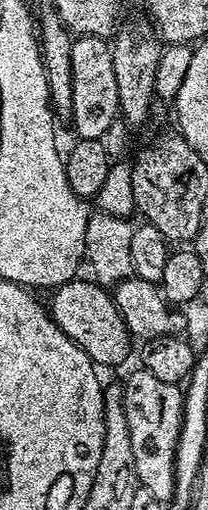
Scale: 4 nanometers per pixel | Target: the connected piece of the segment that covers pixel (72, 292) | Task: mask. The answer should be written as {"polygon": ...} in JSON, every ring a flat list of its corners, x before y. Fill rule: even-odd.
{"polygon":[[77,278,61,284,51,293,52,320,80,349,92,359,93,364,120,364,128,356,128,347,134,344,126,322,118,310,113,293,100,287,92,278]]}

